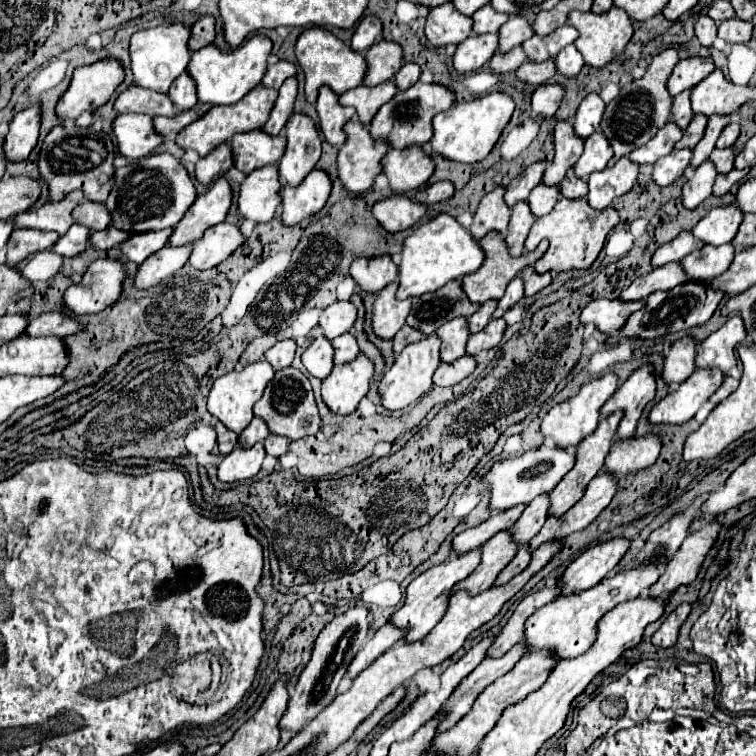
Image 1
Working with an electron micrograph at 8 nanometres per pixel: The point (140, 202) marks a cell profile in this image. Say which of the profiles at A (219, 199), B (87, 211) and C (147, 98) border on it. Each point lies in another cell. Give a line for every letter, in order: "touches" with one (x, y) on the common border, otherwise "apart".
A: touches (186, 211)
B: touches (108, 213)
C: apart

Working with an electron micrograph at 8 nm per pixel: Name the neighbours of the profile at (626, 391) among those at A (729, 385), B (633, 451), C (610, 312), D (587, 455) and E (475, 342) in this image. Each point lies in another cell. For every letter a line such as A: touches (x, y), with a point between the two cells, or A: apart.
A: apart
B: touches (624, 438)
C: apart
D: touches (620, 418)
E: apart

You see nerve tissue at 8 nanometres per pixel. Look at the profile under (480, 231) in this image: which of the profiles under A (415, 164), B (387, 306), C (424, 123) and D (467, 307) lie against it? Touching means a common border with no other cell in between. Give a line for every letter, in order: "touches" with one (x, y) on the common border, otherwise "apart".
A: apart
B: apart
C: apart
D: apart

